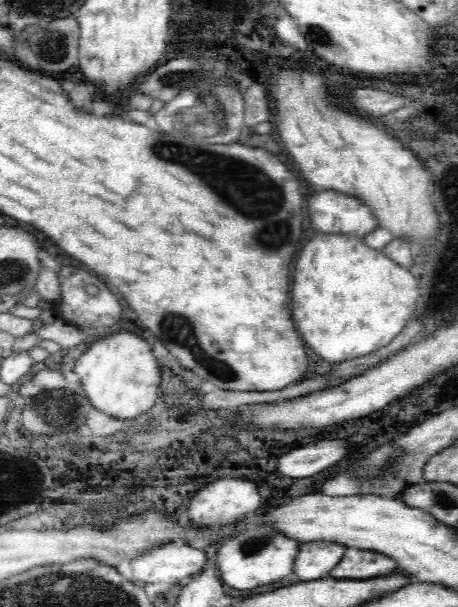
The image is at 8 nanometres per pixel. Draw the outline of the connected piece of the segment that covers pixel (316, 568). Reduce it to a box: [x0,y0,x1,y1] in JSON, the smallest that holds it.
[292,541,346,582]

